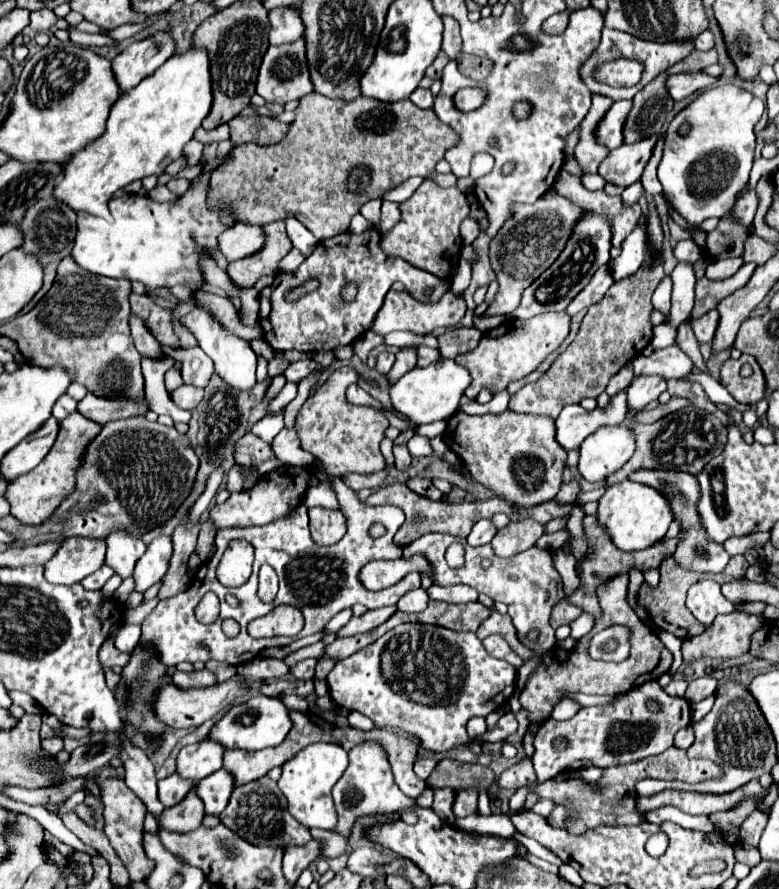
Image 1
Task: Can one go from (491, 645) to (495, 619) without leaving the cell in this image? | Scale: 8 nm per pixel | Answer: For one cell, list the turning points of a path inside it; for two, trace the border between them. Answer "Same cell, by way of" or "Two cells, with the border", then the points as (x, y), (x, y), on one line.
Two cells, with the border (482, 640), (489, 637), (489, 635), (499, 634), (507, 641), (511, 649), (522, 658)

